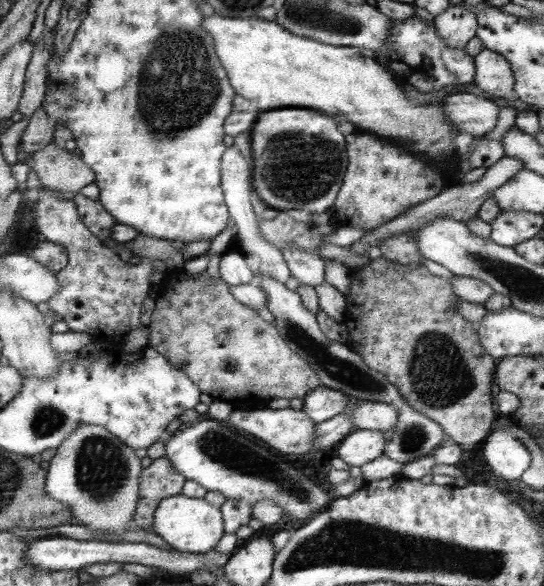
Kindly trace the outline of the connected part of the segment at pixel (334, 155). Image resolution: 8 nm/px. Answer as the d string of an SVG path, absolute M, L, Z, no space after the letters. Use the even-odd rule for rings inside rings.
M271 110L256 118L250 133L250 154L253 170L250 172L250 186L269 209L283 212L287 209L305 210L315 214L330 211L337 190L343 182L347 164L343 134L335 128L335 122L307 110Z

